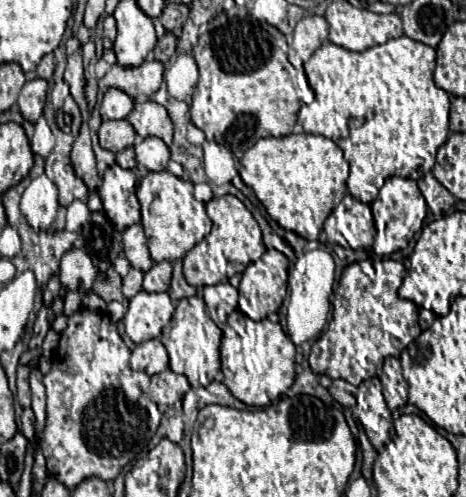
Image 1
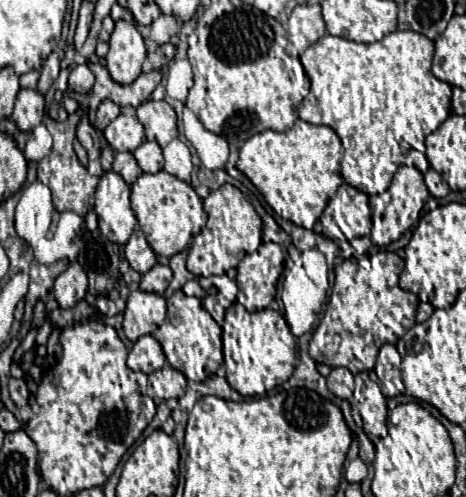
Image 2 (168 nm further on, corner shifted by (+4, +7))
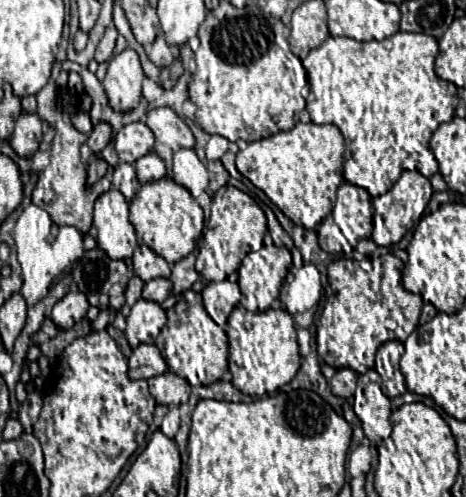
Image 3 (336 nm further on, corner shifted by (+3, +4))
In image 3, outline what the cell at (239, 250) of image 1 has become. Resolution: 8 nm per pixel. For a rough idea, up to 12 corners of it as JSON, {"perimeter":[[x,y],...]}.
{"perimeter":[[234,186],[212,198],[198,244],[202,280],[224,280],[266,234],[262,208]]}

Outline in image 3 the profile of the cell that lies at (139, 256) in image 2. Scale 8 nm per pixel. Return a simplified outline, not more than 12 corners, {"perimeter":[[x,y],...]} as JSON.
{"perimeter":[[146,244],[134,250],[134,274],[144,282],[170,278],[168,262]]}

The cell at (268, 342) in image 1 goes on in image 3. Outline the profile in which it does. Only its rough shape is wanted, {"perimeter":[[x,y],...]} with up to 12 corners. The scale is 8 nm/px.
{"perimeter":[[236,306],[226,324],[232,384],[275,393],[300,368],[286,310]]}

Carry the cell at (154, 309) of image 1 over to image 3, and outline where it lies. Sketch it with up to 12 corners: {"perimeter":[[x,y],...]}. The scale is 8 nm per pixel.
{"perimeter":[[140,298],[126,318],[132,348],[152,344],[166,324],[160,304]]}

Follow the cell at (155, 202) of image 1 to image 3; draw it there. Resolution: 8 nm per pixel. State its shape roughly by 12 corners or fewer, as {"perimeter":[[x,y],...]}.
{"perimeter":[[172,178],[144,184],[130,222],[174,264],[198,244],[204,212]]}

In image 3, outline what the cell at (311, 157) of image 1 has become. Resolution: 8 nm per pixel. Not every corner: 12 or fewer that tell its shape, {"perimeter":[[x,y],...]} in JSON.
{"perimeter":[[298,122],[236,168],[312,230],[344,182],[344,136]]}

